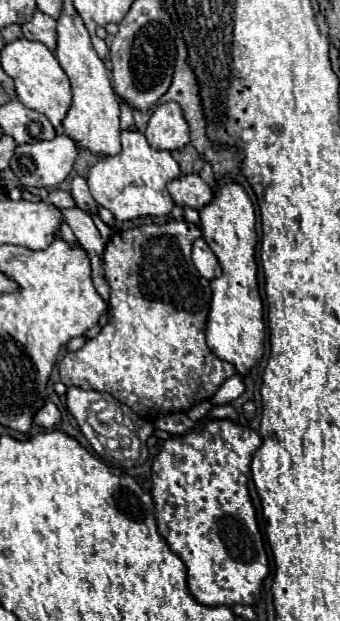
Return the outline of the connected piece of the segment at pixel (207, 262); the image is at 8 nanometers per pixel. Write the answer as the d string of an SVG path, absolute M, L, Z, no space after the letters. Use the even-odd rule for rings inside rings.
M198 238L194 242L192 248L192 262L198 268L198 272L206 278L206 280L214 280L222 276L222 268L218 264L218 258L212 254L212 250L208 248L208 244L204 242L204 238Z

